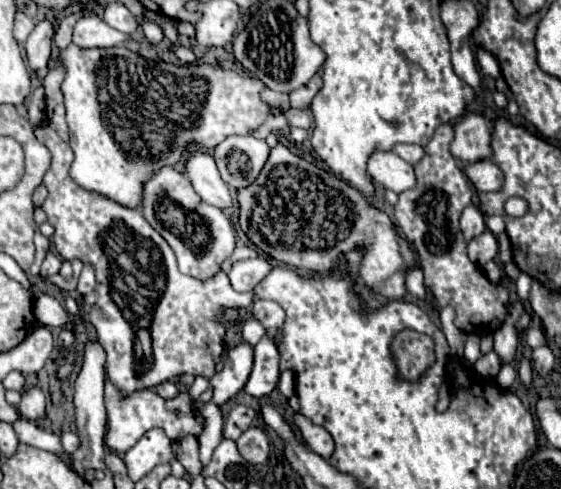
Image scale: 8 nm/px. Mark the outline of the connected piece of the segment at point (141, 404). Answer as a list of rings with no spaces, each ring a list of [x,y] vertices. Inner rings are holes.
[[[105,382],[105,406],[107,406],[107,432],[105,432],[105,446],[117,456],[123,456],[129,448],[137,444],[137,440],[149,430],[149,428],[163,428],[169,438],[179,440],[185,434],[199,436],[203,430],[203,420],[193,406],[187,392],[181,392],[173,400],[163,400],[153,390],[141,390],[137,394],[131,394],[127,398],[121,398],[111,382]]]

